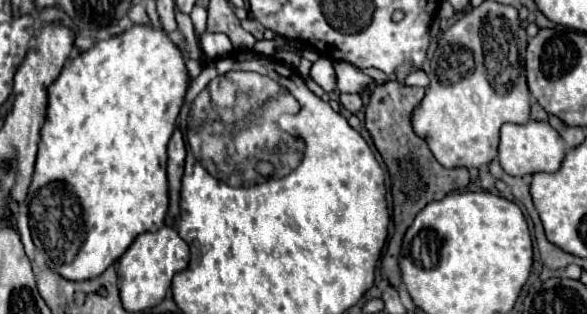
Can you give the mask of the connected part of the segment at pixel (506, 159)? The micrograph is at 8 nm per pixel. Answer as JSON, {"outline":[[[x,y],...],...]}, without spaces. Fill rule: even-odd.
{"outline":[[[527,121],[525,125],[503,125],[499,143],[499,163],[505,173],[513,177],[525,177],[535,173],[555,173],[559,171],[565,157],[565,141],[549,123]]]}

